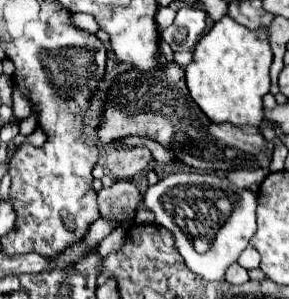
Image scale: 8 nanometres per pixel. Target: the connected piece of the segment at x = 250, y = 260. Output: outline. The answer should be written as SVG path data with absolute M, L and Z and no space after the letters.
M248 246L248 248L240 254L238 264L240 264L242 268L246 268L246 270L250 270L250 268L258 268L258 266L260 266L260 254L256 252L254 246Z

